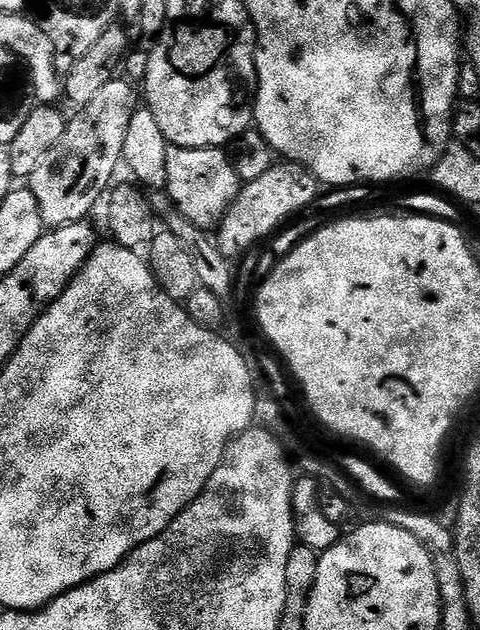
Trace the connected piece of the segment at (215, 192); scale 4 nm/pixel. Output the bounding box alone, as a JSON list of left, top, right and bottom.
[165,148,240,230]

